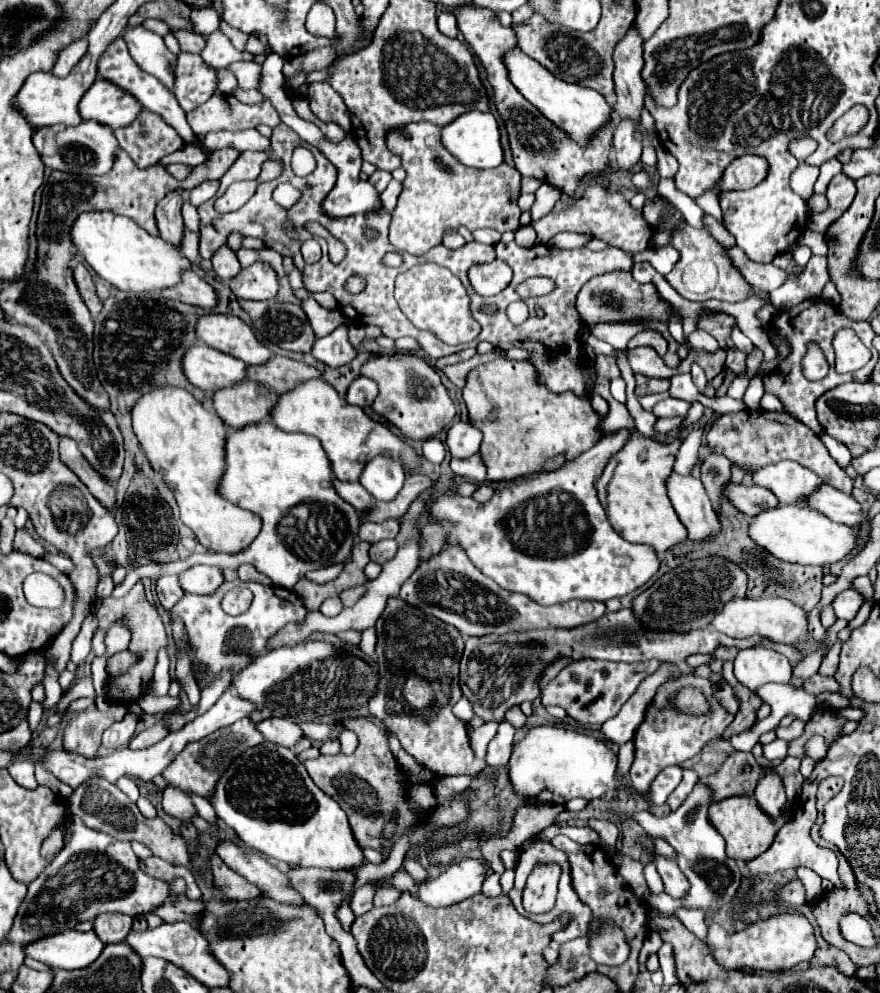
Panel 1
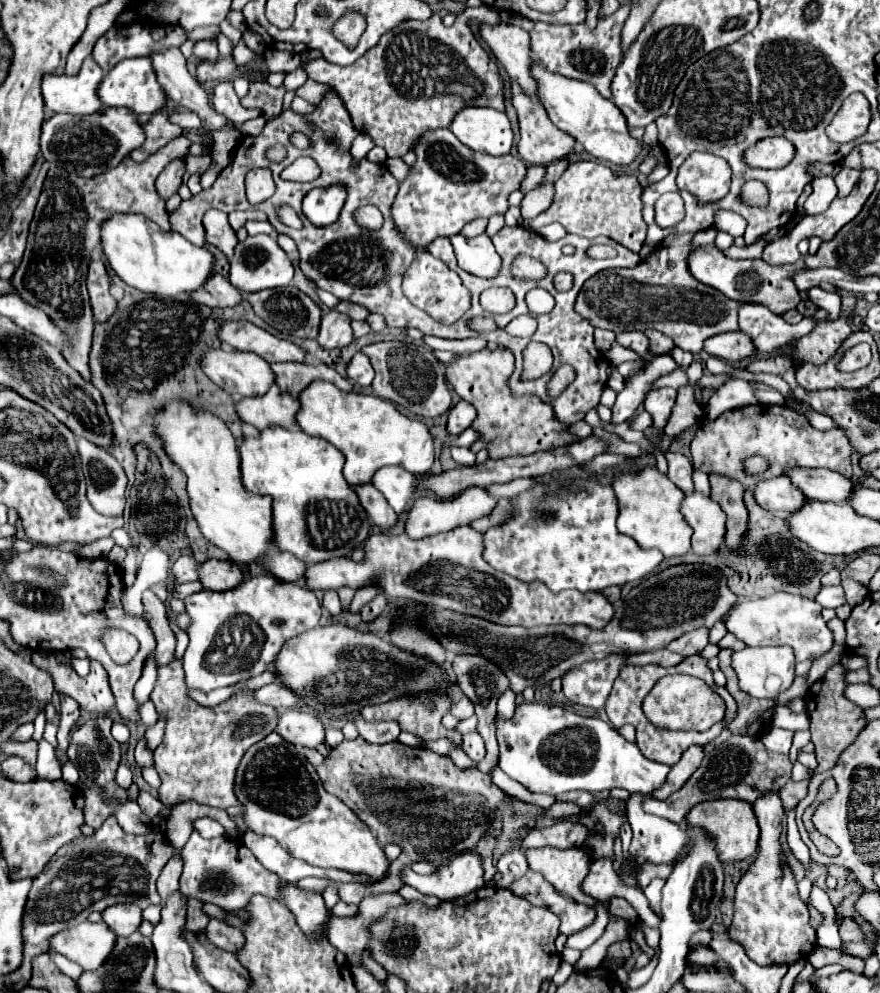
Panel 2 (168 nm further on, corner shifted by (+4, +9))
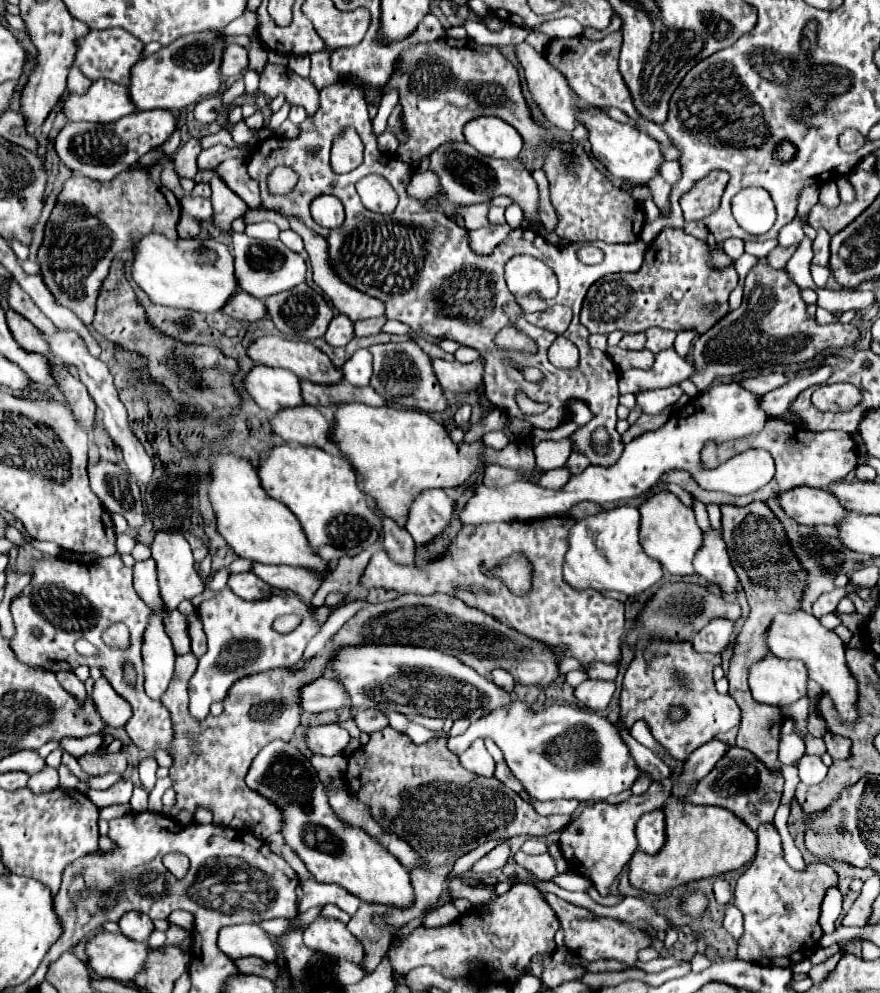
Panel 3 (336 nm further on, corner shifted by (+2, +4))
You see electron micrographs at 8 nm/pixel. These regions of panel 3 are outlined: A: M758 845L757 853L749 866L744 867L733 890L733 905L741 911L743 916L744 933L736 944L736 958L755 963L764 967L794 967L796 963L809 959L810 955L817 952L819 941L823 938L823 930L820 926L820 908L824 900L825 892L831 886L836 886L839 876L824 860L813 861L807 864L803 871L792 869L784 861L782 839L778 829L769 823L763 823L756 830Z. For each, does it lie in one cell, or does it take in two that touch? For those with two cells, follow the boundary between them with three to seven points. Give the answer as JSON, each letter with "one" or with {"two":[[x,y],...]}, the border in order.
{"A":"one"}

